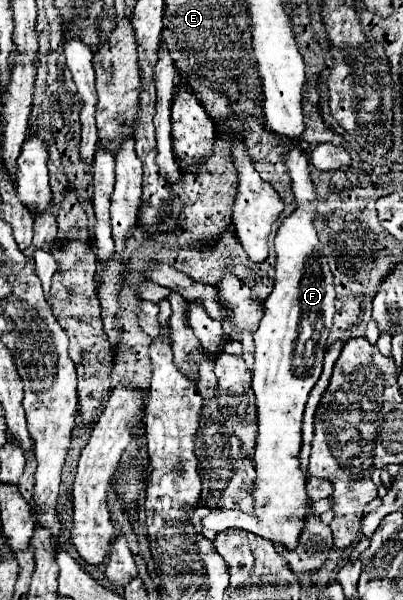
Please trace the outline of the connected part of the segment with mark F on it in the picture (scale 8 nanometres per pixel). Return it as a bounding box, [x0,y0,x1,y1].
[203,149,335,549]

